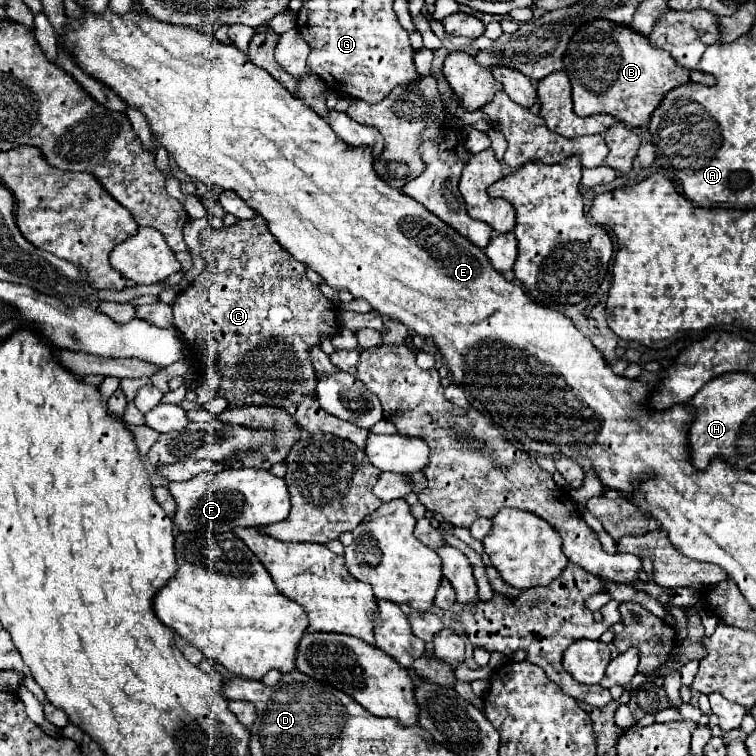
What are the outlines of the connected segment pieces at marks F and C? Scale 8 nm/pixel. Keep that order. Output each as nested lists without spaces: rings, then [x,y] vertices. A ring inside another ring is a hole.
[[[227,469],[219,473],[195,475],[189,481],[169,483],[167,489],[175,497],[175,525],[181,533],[215,531],[229,533],[237,527],[265,527],[285,521],[291,509],[285,479],[261,469]]]
[[[261,215],[249,221],[237,221],[231,227],[223,225],[221,229],[205,229],[201,243],[205,267],[203,273],[177,295],[173,303],[173,327],[183,333],[191,347],[191,355],[197,361],[209,363],[213,357],[217,357],[217,367],[223,377],[217,395],[225,397],[231,407],[283,407],[307,433],[331,433],[335,437],[353,441],[359,449],[365,449],[369,431],[323,411],[315,399],[317,373],[311,367],[311,347],[321,345],[323,335],[331,339],[339,331],[339,321],[335,305],[319,291],[317,285],[307,279],[305,265],[283,251],[283,247],[267,231],[267,223],[261,219]]]

